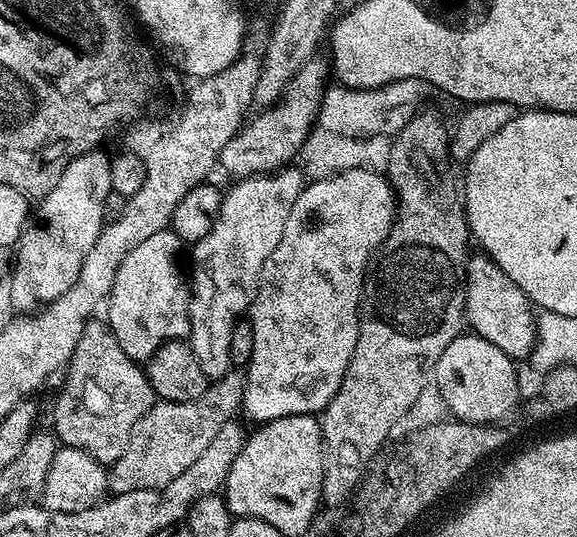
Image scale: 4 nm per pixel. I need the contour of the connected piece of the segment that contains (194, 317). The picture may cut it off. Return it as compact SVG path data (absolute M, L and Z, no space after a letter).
M282 168L270 173L254 174L252 178L238 179L234 183L235 187L223 194L219 217L215 219L213 228L201 241L194 243L192 250L195 251L191 254L191 262L195 265L195 271L192 274L190 271L189 274L189 345L193 356L197 356L197 364L201 364L201 372L205 372L208 380L224 378L233 369L229 356L229 336L236 321L250 311L251 302L259 290L259 278L263 274L265 260L281 241L281 232L285 232L285 220L305 185L302 169L291 169Z

